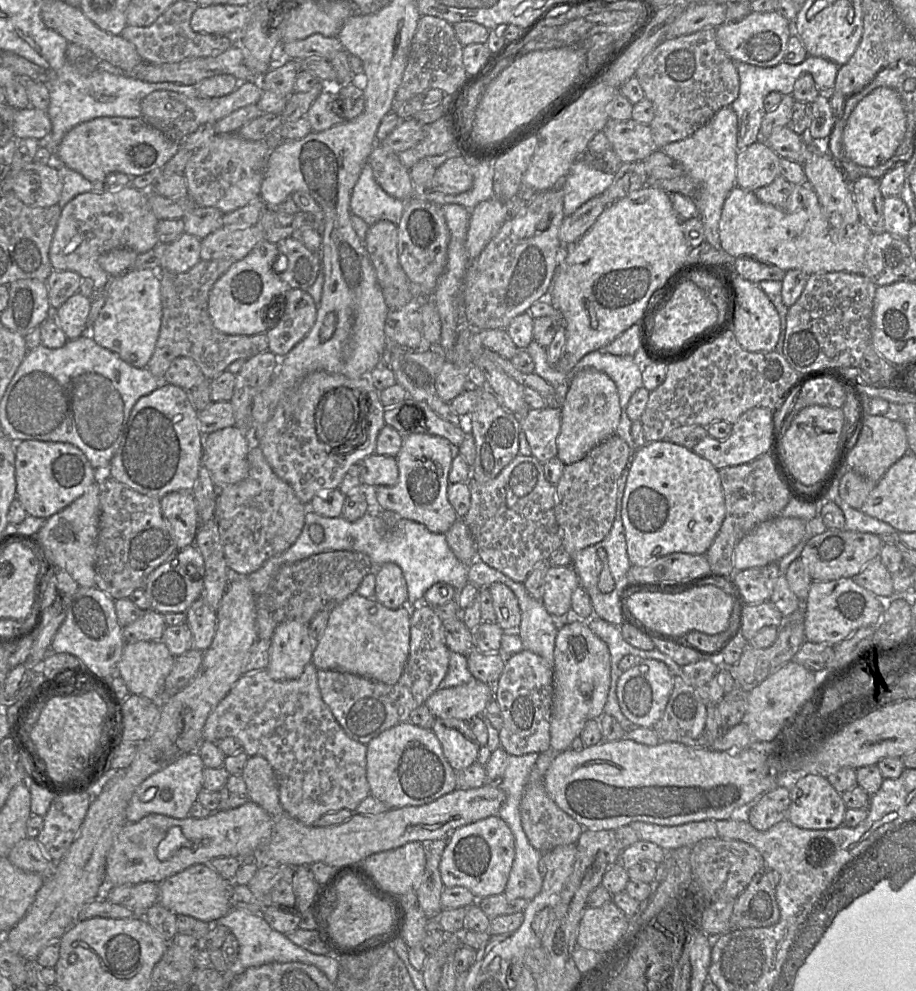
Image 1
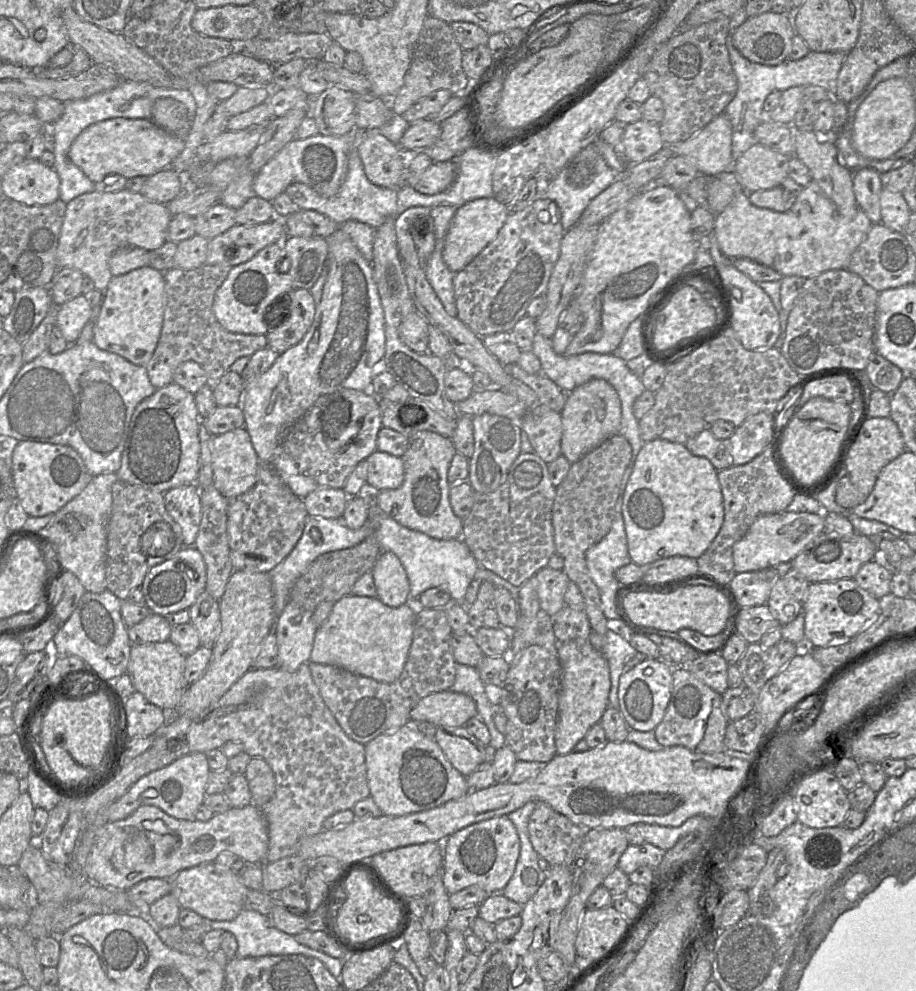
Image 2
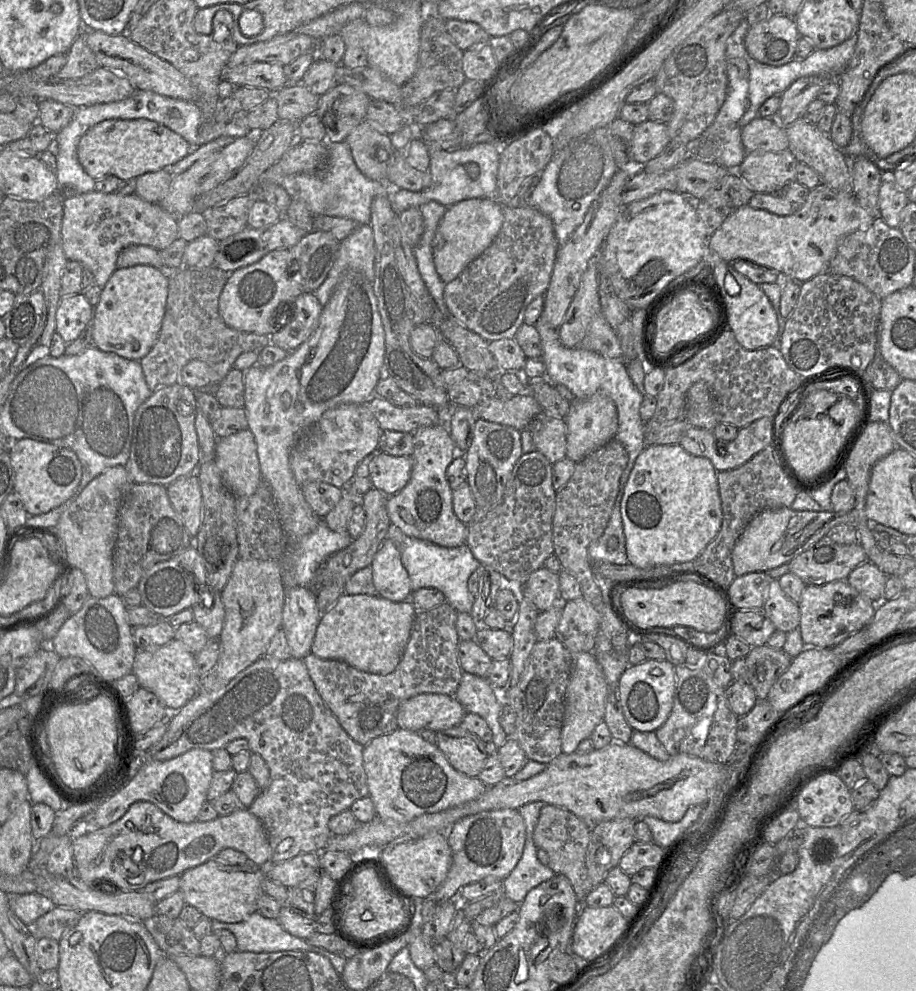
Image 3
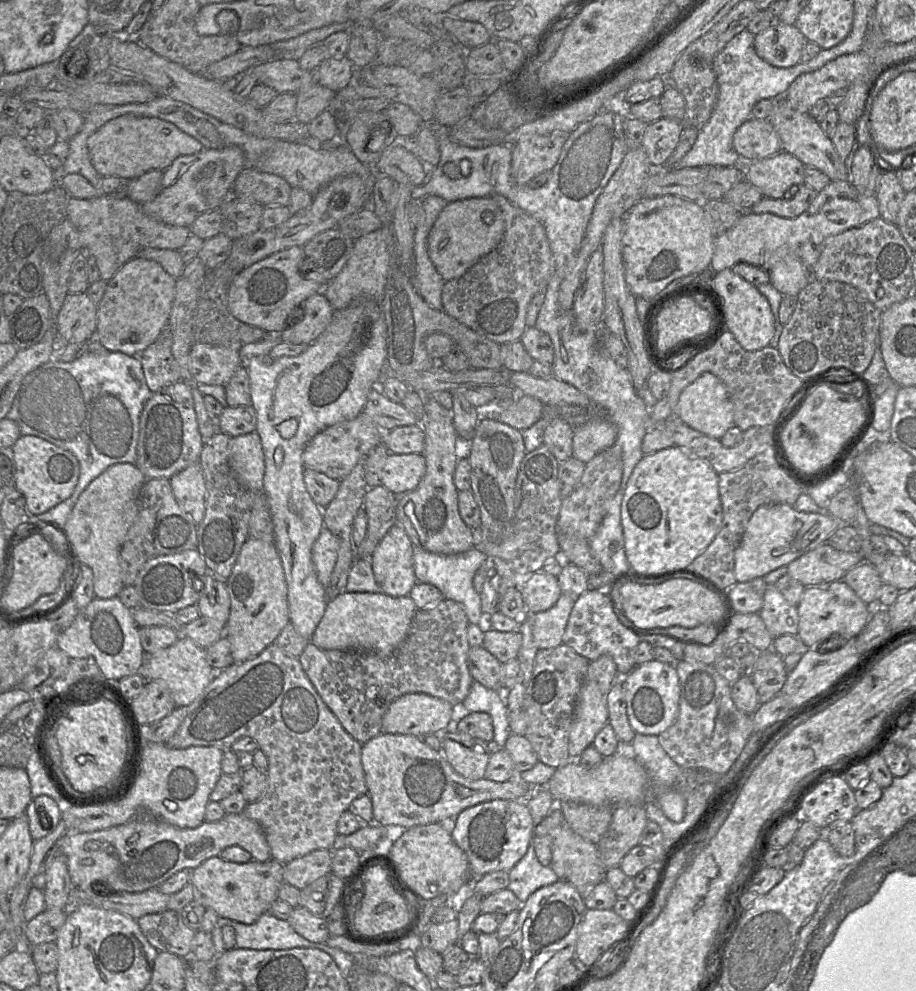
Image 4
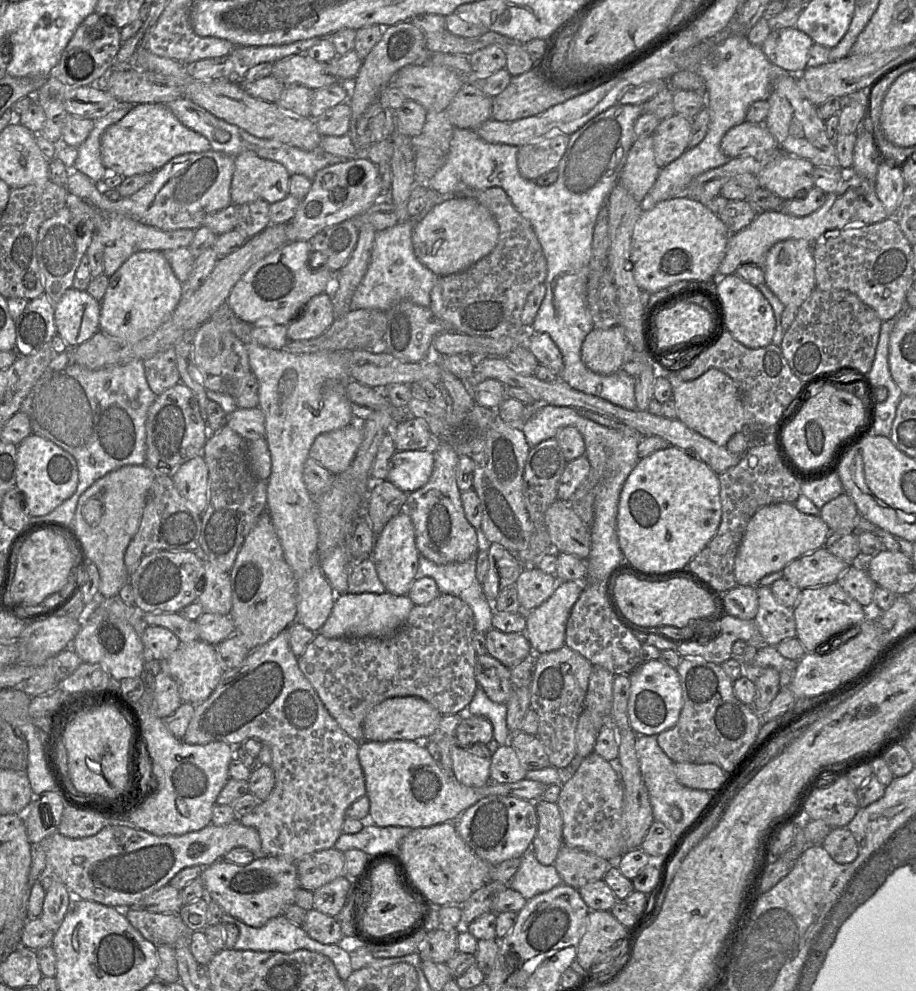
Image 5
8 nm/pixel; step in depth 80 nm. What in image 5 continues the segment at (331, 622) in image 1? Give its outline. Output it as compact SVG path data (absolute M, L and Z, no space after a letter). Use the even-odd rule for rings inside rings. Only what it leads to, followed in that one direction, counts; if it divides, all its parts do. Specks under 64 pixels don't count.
M391 593L338 594L332 611L317 633L326 638L389 638L405 623L414 604L407 595Z

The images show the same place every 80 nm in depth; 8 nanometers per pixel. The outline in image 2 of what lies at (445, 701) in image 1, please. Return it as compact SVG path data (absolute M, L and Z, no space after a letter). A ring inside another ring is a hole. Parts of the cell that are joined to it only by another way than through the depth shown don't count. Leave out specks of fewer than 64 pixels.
M451 690L431 693L422 698L410 712L410 721L426 721L436 727L461 727L477 715L474 700Z

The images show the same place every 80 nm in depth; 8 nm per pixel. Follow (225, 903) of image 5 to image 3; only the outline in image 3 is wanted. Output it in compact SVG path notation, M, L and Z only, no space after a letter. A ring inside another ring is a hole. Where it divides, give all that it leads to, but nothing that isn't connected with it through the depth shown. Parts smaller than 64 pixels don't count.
M214 857L190 868L180 875L180 888L186 905L198 909L204 917L224 923L238 923L256 912L258 898L263 895L262 881L265 868L246 865L228 865Z

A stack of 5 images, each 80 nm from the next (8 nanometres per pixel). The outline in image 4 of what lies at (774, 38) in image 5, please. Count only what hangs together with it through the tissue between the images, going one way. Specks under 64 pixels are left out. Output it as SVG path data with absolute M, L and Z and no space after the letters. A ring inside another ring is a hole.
M776 20L773 25L754 36L754 49L768 64L788 68L800 62L807 41L795 25Z

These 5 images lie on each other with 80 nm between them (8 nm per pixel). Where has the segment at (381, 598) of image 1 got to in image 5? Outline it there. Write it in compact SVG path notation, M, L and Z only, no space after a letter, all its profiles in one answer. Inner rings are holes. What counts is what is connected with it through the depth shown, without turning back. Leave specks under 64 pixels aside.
M401 512L393 517L376 537L371 560L378 577L388 593L407 595L417 579L420 553L415 543L415 531L410 517Z

